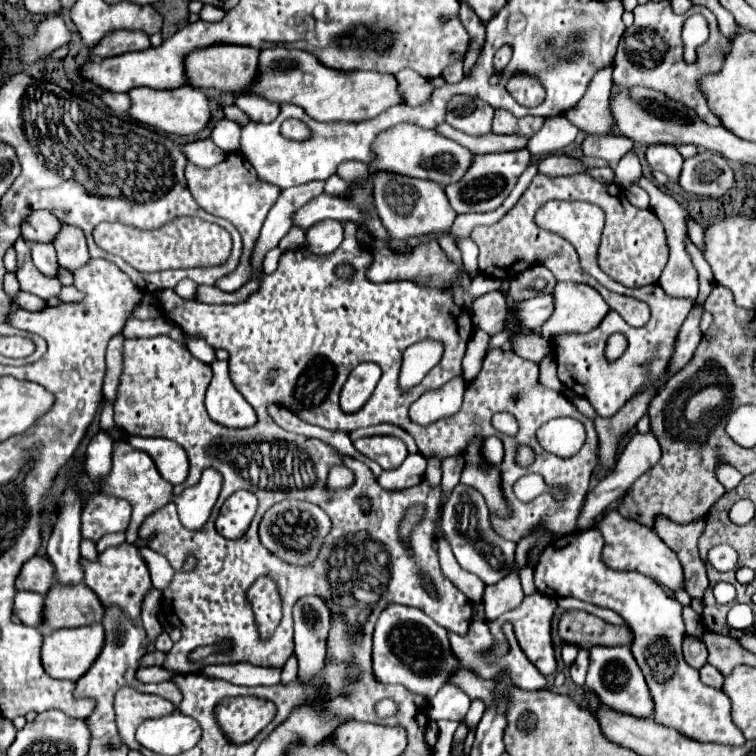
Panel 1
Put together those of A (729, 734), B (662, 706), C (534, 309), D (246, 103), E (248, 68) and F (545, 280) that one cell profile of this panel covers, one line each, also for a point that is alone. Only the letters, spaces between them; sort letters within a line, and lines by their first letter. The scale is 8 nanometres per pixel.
A B
C
D
E
F

